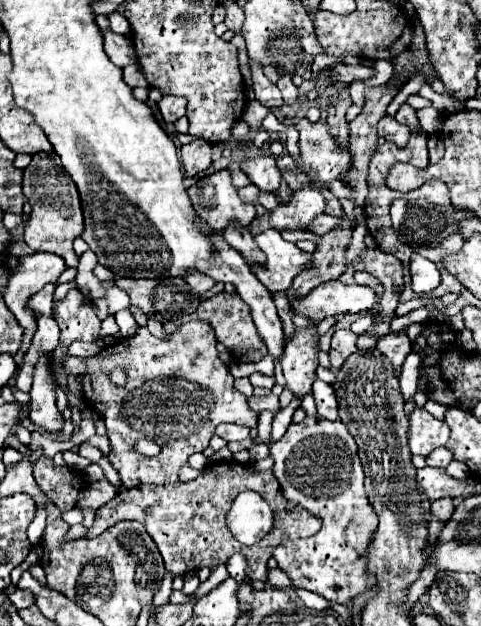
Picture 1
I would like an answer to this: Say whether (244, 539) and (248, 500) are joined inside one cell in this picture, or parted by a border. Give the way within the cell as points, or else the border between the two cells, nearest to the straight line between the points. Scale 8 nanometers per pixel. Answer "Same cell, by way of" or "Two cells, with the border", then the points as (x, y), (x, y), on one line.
Same cell, by way of (247, 520)

